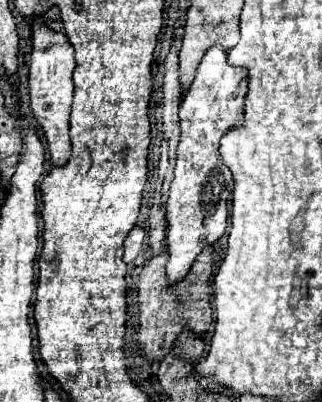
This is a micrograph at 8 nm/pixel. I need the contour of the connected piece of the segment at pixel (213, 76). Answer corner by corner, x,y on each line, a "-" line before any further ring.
213,46
203,56
197,76
179,106
181,140
177,146
175,178
171,182
169,200
165,204
167,220
167,282
179,284
191,270
191,264
205,246
215,244
227,228
227,200
231,194
231,170
219,156
221,136
237,124
243,110
243,96
247,90
247,74
243,68
231,68
227,54

